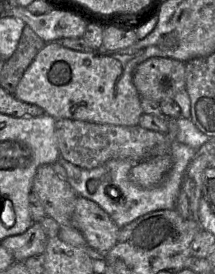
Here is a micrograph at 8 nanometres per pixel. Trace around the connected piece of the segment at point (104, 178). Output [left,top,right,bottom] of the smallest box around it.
[58,140,196,228]

